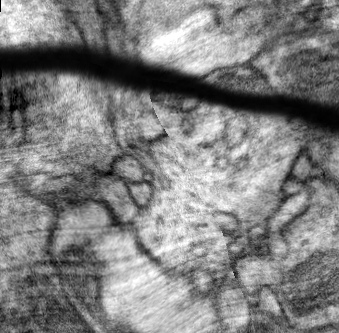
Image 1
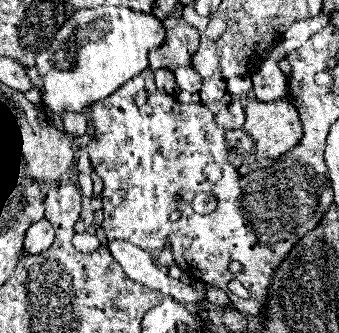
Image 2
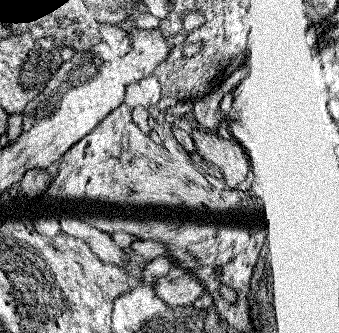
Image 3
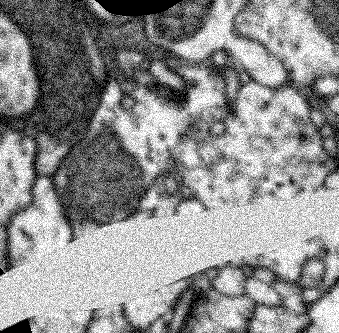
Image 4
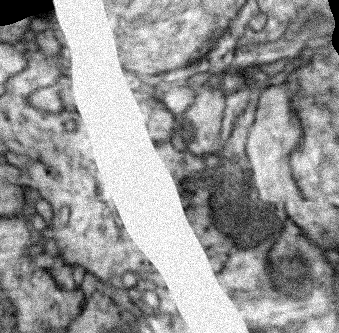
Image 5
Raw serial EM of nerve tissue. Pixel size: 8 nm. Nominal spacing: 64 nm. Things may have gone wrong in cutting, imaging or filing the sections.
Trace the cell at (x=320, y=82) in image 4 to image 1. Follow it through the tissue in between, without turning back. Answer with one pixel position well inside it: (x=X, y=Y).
(x=277, y=245)

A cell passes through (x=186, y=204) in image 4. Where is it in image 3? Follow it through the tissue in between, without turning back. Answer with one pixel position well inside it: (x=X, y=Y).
(x=185, y=141)

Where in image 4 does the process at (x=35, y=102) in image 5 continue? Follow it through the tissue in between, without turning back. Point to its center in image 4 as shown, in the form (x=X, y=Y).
(x=293, y=302)

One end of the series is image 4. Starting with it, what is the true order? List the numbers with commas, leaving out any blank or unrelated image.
4, 2, 3, 1, 5

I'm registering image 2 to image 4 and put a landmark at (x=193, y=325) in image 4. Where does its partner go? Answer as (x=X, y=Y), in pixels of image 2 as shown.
(x=253, y=46)

